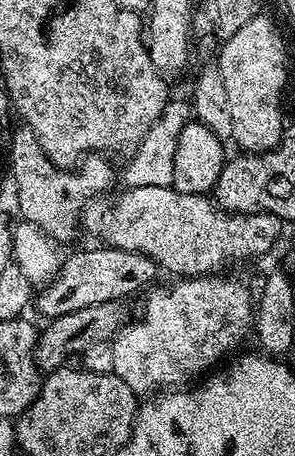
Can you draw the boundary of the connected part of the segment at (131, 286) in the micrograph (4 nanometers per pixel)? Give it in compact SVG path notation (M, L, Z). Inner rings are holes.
M108 246L96 247L77 252L74 256L66 255L57 269L57 275L36 293L35 308L37 306L45 318L71 314L103 302L125 302L136 292L144 293L159 275L157 263L143 254Z

